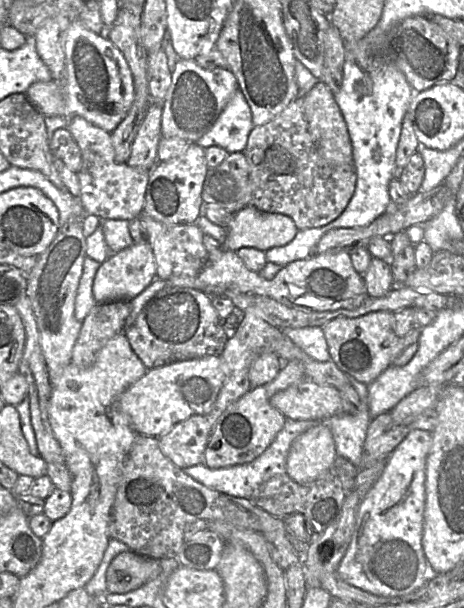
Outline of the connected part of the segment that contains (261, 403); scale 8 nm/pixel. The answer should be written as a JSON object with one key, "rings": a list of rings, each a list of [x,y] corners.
{"rings":[[[297,359],[291,360],[283,364],[282,369],[273,381],[260,387],[252,387],[245,395],[230,404],[214,425],[205,449],[203,464],[210,469],[220,469],[249,463],[261,455],[283,428],[287,419],[279,410],[270,404],[270,398],[278,391],[284,390],[304,379],[306,379],[306,374],[303,363]]]}

